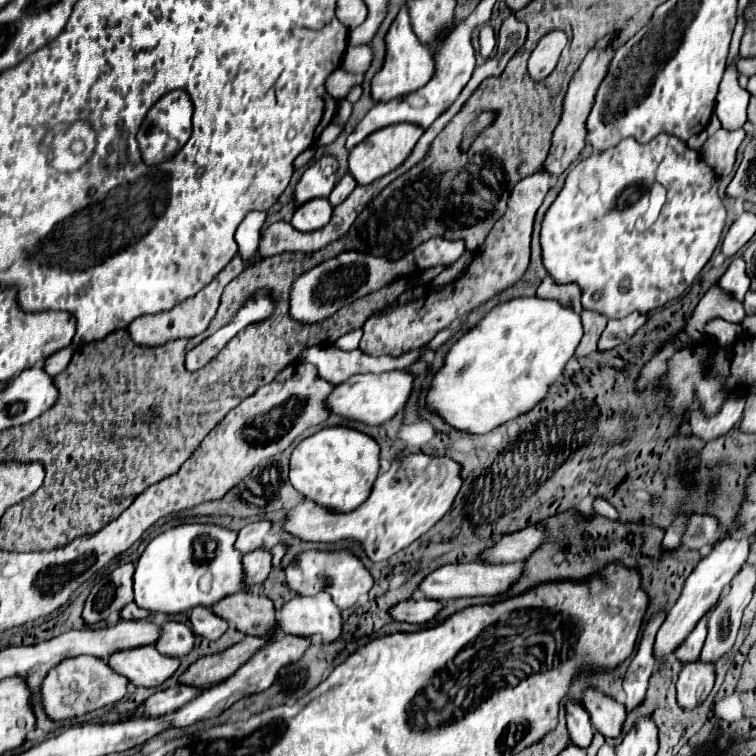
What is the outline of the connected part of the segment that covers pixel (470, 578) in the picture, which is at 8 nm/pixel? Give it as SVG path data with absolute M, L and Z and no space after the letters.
M457 563L457 565L443 565L429 573L417 591L421 591L427 599L435 601L447 601L447 599L457 599L457 597L475 597L475 595L499 595L507 591L521 575L523 563L507 563L507 565L489 565L489 563Z

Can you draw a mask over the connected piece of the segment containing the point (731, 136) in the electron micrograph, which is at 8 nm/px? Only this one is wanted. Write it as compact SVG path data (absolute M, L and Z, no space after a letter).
M739 127L739 129L719 129L715 131L707 141L705 145L701 147L701 157L707 165L711 165L711 169L715 173L721 175L729 175L733 165L735 165L735 155L737 155L737 149L741 145L745 137L745 131Z

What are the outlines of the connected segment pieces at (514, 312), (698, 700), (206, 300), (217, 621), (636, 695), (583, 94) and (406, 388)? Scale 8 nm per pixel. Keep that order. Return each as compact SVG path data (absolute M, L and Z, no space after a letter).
M519 297L491 309L481 323L465 333L447 353L443 369L435 375L427 405L449 425L469 433L489 433L501 423L525 413L547 397L547 387L563 373L565 363L573 357L583 335L579 313L569 305L541 297Z
M695 661L693 665L683 665L681 673L679 673L679 681L677 681L677 703L681 709L695 709L697 705L701 705L707 695L711 693L715 683L715 667L713 665L703 665L701 661Z
M235 255L235 257L231 259L231 263L229 263L221 273L217 273L215 279L213 279L209 285L205 285L199 293L195 293L193 297L187 297L187 299L179 301L179 303L177 303L173 309L169 309L169 311L159 311L159 313L153 313L153 315L141 315L141 317L137 317L137 319L127 327L131 339L133 339L137 345L151 345L151 347L153 347L153 345L163 345L165 341L173 341L173 339L181 339L181 337L195 337L195 335L203 333L203 331L207 329L209 321L215 317L215 311L217 311L217 307L219 307L219 299L221 299L223 289L225 289L227 283L233 281L243 269L245 269L245 263L241 261L239 255Z
M195 607L189 615L193 633L197 637L217 641L227 631L227 621L217 617L209 607Z
M655 613L649 619L649 625L647 625L643 637L641 637L637 655L633 657L633 661L631 661L631 665L629 665L627 673L625 673L623 689L627 693L627 701L625 701L627 713L631 713L637 705L641 705L643 697L647 693L649 677L651 677L655 665L657 665L657 661L653 657L653 641L655 641L655 633L661 627L663 619L665 619L665 613Z
M611 37L603 39L599 43L599 47L591 49L589 55L583 59L581 67L575 71L571 83L569 83L569 89L565 93L565 99L563 99L563 115L559 119L559 125L555 127L553 131L553 137L551 137L551 149L549 149L549 155L543 163L543 169L551 175L551 177L559 177L581 153L583 145L585 145L585 119L587 119L587 113L591 111L591 101L595 97L595 89L599 87L599 81L603 81L603 73L607 71L607 61L611 61L611 57L603 51L605 45L609 43Z
M393 369L385 373L367 373L367 375L353 375L345 383L341 383L335 393L327 399L327 405L333 413L339 413L347 419L363 421L367 425L381 425L393 419L399 411L405 409L415 385L415 375L405 369Z

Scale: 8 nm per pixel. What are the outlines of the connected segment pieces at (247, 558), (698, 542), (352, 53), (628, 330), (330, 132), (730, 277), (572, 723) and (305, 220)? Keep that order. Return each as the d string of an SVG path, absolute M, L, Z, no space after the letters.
M257 549L253 553L243 555L243 573L245 585L261 585L271 571L271 553L265 549Z
M691 513L687 517L687 525L685 525L685 533L683 533L683 541L681 545L685 549L701 549L703 545L717 545L719 541L723 541L729 533L725 529L721 529L719 519L715 515L709 513Z
M367 44L357 45L357 47L347 47L345 57L343 57L343 69L352 74L363 74L371 65L373 51Z
M635 311L627 317L623 317L623 319L609 321L607 329L603 331L603 335L599 339L599 347L617 347L617 345L621 345L623 341L627 341L641 327L643 319L647 319L647 315L641 315L639 311Z
M333 122L325 130L321 133L318 137L316 143L318 146L326 146L334 141L342 132L343 126L338 125L337 123Z
M737 255L725 275L719 279L719 287L725 291L731 291L739 301L743 301L743 293L749 289L749 277L745 273L745 261L741 255Z
M567 701L567 729L571 735L571 741L581 747L587 749L593 741L593 727L589 721L589 713L577 705L575 701Z
M315 198L295 209L291 225L299 231L315 231L329 223L333 207L326 198Z

